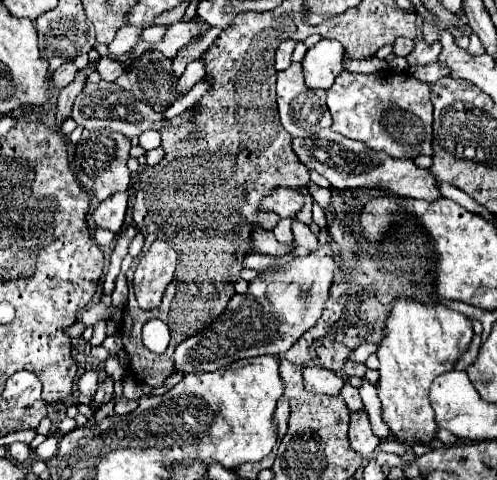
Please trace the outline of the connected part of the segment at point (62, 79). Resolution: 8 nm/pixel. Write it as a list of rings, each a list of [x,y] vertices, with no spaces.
[[[69,61],[69,63],[63,63],[55,73],[53,73],[53,77],[51,77],[51,81],[53,81],[53,87],[59,91],[59,89],[63,89],[63,87],[67,87],[73,79],[75,79],[75,75],[77,75],[77,67],[75,67],[75,63],[73,61]]]

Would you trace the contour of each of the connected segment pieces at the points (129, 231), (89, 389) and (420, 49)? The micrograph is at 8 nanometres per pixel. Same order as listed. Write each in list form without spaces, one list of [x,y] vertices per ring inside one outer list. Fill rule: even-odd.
[[[129,225],[125,227],[119,235],[117,235],[117,243],[115,243],[115,249],[111,253],[111,265],[109,265],[109,271],[105,275],[105,283],[103,283],[103,293],[111,293],[113,287],[115,287],[115,279],[119,275],[119,267],[121,267],[121,261],[123,257],[127,255],[127,249],[129,249],[129,243],[133,241],[137,229],[135,225]]]
[[[85,371],[79,381],[77,381],[77,387],[79,387],[79,393],[87,399],[91,399],[97,391],[97,385],[99,385],[99,375],[97,371]]]
[[[417,39],[413,53],[407,55],[407,63],[409,63],[409,65],[427,65],[427,63],[431,63],[431,61],[437,61],[439,53],[441,53],[439,43],[435,43],[435,45],[429,47],[423,39]]]

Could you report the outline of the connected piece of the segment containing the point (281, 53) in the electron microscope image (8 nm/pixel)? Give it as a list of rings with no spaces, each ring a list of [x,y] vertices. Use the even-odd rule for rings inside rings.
[[[287,39],[287,41],[281,41],[281,45],[277,47],[275,51],[275,69],[277,71],[283,71],[291,65],[291,51],[295,47],[295,41]]]

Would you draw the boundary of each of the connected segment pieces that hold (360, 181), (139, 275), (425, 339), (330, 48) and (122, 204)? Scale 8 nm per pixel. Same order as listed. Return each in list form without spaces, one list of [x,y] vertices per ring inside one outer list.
[[[321,129],[317,135],[309,139],[293,139],[293,151],[307,169],[315,169],[317,173],[321,173],[331,183],[331,187],[339,191],[387,189],[401,197],[425,201],[435,201],[443,197],[439,191],[439,179],[435,179],[435,175],[429,169],[417,167],[411,159],[393,159],[381,151],[373,151],[365,147],[365,143],[347,139],[331,129]]]
[[[161,239],[153,241],[149,251],[143,253],[133,277],[135,297],[141,309],[159,307],[165,287],[169,285],[167,275],[175,273],[175,265],[177,265],[177,253],[173,251],[171,245],[167,245]]]
[[[397,297],[385,321],[385,335],[377,347],[379,359],[379,399],[381,417],[389,429],[407,445],[429,443],[437,423],[429,405],[429,389],[435,377],[453,369],[453,363],[469,347],[471,319],[447,307],[431,307],[411,297]]]
[[[321,39],[317,45],[309,47],[301,61],[307,87],[311,87],[313,91],[327,89],[333,83],[333,79],[343,71],[343,59],[343,45],[339,41]]]
[[[125,191],[125,193],[111,195],[103,203],[99,203],[99,207],[93,213],[95,225],[101,229],[109,229],[113,233],[119,233],[123,219],[125,219],[125,211],[127,211],[127,199],[129,199],[129,193]]]

